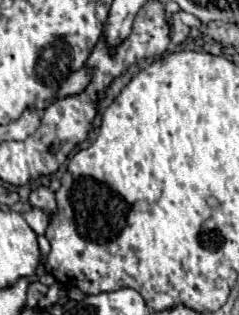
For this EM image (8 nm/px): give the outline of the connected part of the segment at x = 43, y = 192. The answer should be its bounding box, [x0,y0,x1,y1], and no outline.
[30,185,56,213]

